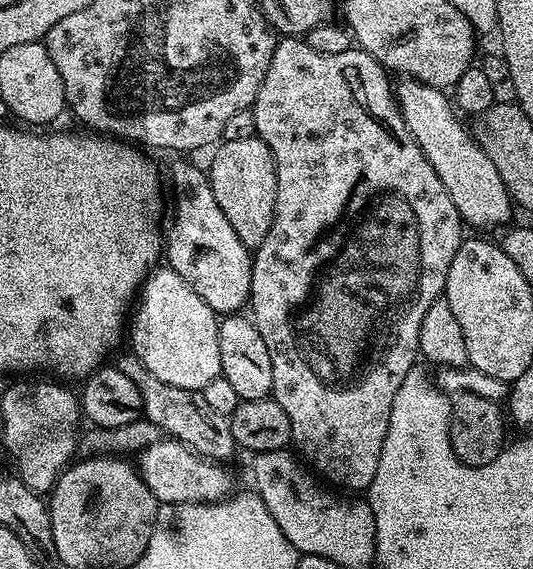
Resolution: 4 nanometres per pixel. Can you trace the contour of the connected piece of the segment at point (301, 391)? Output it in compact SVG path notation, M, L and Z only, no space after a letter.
M282 37L275 42L268 73L264 73L264 81L256 93L252 108L254 130L258 138L268 145L268 149L272 149L278 178L272 229L268 229L268 237L264 237L252 255L252 289L248 304L256 329L260 329L264 345L268 345L268 357L272 357L272 397L280 409L288 413L288 421L292 425L290 438L293 446L302 450L301 458L319 476L326 475L331 484L338 483L362 491L370 487L380 465L380 453L384 449L384 437L388 433L392 413L392 397L396 397L400 381L408 377L419 358L418 342L420 325L424 325L424 313L428 313L428 305L432 305L432 301L443 298L448 265L452 265L452 257L456 257L456 249L460 249L464 238L464 224L458 216L456 205L452 205L448 189L444 189L440 177L436 177L436 169L432 169L428 157L424 157L420 145L416 145L408 125L404 125L396 91L389 78L391 76L386 68L361 49L344 53L316 53L316 49L307 45L305 38Z

